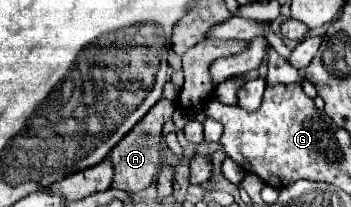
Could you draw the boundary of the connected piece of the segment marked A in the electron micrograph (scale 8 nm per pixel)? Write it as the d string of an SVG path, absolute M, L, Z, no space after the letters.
M159 99L155 107L149 109L149 113L111 149L109 159L115 165L115 177L113 177L113 187L115 189L145 189L149 183L157 179L157 171L163 165L163 155L161 155L161 127L165 121L173 117L173 103L169 99Z

